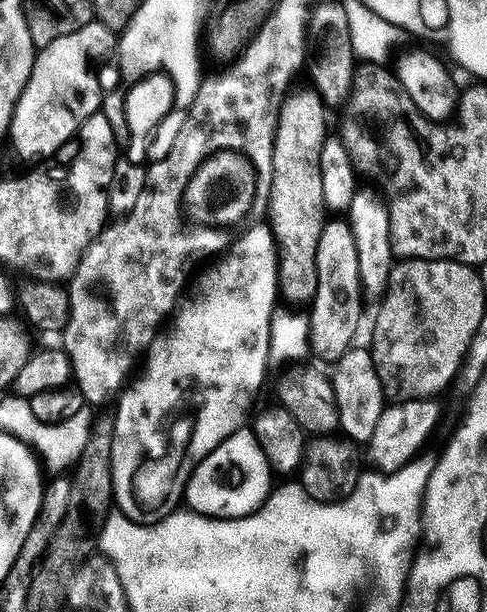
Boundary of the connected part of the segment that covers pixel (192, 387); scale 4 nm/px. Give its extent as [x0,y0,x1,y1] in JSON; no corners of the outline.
[112,221,280,523]

